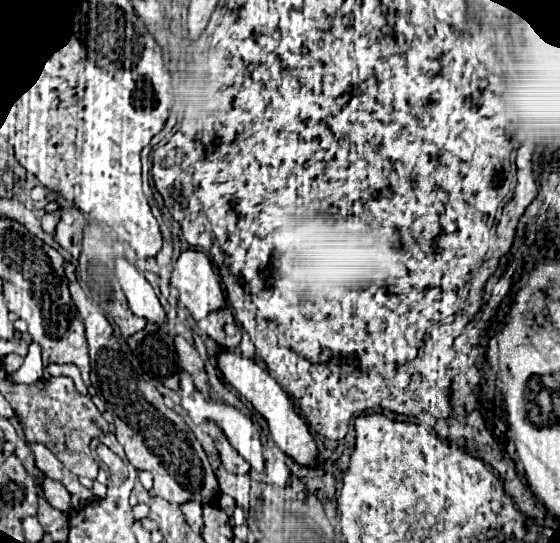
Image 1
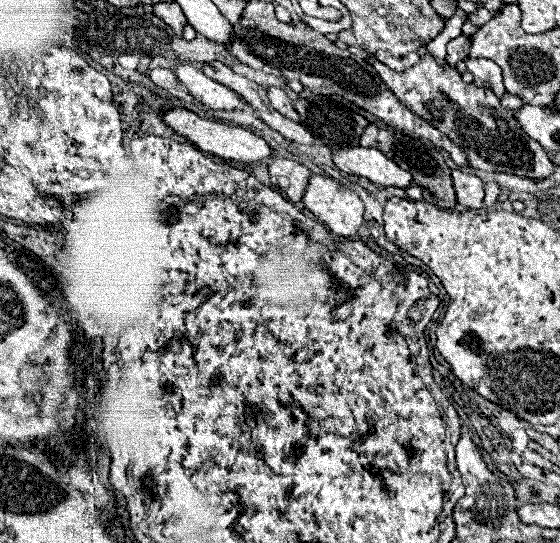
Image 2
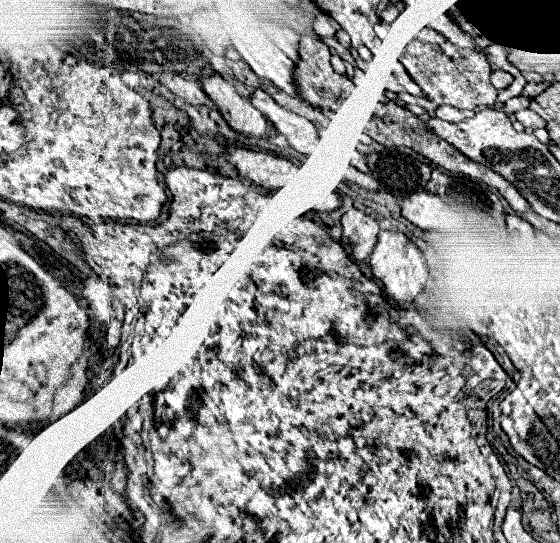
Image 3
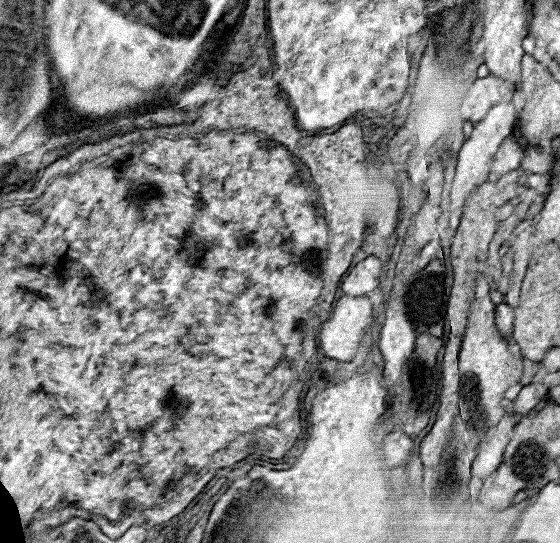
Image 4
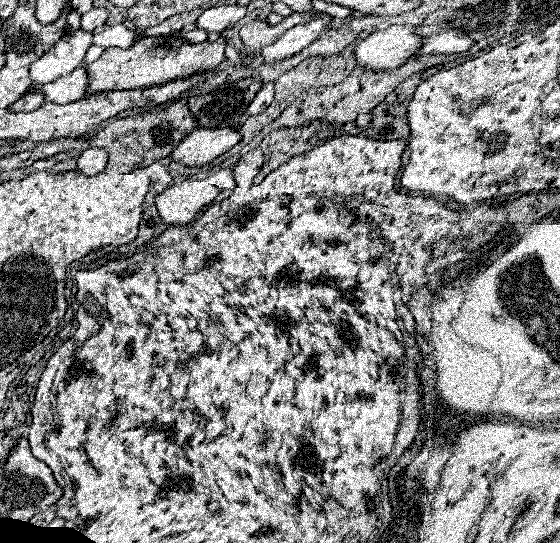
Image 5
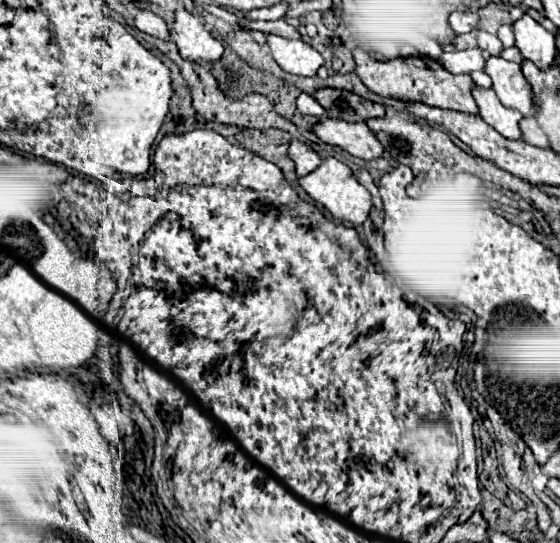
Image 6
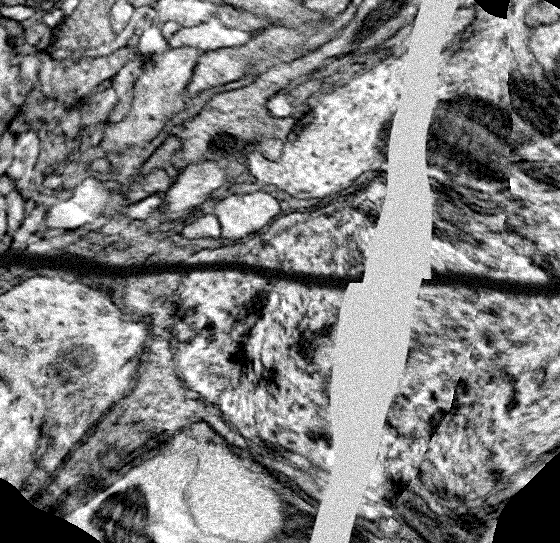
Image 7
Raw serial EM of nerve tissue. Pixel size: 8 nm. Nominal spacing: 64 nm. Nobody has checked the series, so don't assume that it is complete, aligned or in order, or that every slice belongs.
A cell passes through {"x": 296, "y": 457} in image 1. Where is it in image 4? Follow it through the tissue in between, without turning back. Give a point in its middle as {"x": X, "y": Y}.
{"x": 386, "y": 207}

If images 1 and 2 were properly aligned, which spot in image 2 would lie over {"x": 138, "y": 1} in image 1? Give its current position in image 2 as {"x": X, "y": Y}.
{"x": 526, "y": 421}

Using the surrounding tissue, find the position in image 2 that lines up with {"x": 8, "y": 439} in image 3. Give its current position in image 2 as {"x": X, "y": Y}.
{"x": 22, "y": 459}

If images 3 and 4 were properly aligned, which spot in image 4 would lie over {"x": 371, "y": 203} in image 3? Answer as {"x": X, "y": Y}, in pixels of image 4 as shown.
{"x": 391, "y": 279}

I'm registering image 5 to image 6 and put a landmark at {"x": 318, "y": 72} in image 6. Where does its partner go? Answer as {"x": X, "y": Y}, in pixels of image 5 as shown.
{"x": 261, "y": 64}

